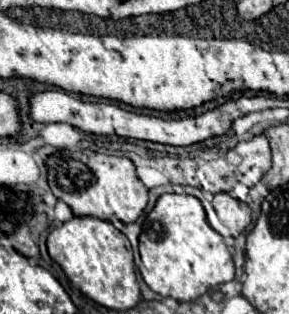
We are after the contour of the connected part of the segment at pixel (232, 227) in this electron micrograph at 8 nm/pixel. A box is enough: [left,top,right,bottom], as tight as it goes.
[202,193,251,238]

